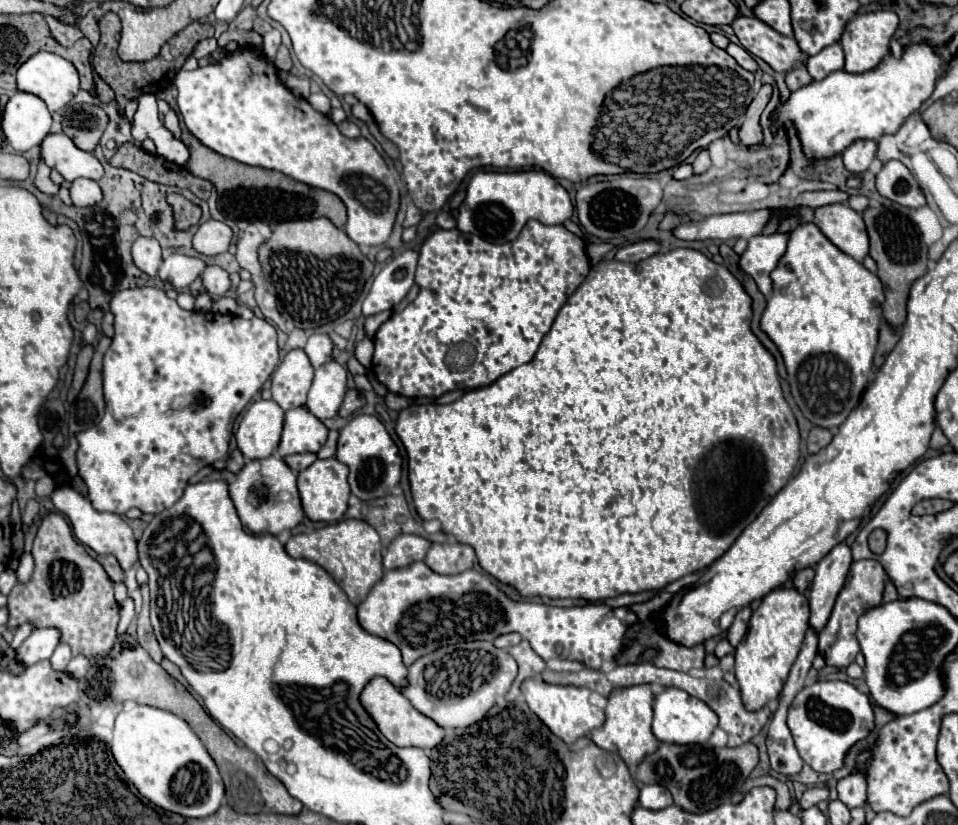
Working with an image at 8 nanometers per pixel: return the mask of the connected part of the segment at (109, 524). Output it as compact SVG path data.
M59 486L51 494L51 500L53 500L53 506L69 518L73 532L75 532L75 538L81 544L89 546L95 554L113 554L119 560L119 566L121 566L123 572L127 572L137 562L137 542L133 538L133 530L127 526L127 522L121 516L97 512L91 506L91 502L85 496L77 494L71 486Z

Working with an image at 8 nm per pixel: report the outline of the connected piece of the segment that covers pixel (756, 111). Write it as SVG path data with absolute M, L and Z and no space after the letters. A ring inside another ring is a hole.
M765 84L757 98L753 100L753 104L749 104L747 112L745 112L745 122L741 124L739 128L739 138L741 138L741 144L743 146L757 146L763 142L763 130L761 130L761 124L759 124L759 118L761 118L761 112L765 110L769 98L771 98L771 86Z

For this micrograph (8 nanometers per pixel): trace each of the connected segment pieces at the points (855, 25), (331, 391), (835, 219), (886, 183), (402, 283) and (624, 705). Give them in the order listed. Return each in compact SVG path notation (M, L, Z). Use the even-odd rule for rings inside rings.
M891 10L857 14L841 36L847 72L865 72L875 68L889 54L889 42L899 26L899 18Z
M335 360L319 366L315 370L315 378L307 396L307 408L319 420L337 416L337 410L343 402L347 390L347 372Z
M829 204L815 210L813 220L819 230L845 254L861 262L869 252L869 238L865 232L865 222L847 204Z
M889 160L877 174L877 192L905 208L927 206L925 194L909 168L897 160Z
M405 250L385 264L385 268L375 276L371 292L363 302L363 316L373 316L383 310L397 306L413 286L417 266L417 252Z
M641 684L637 688L625 688L625 692L613 692L613 696L609 696L607 700L607 708L605 708L605 716L607 722L593 730L591 740L603 748L603 750L617 750L617 754L625 760L625 764L635 770L645 756L653 754L659 746L657 738L651 732L651 720L653 720L653 708L651 708L651 686L649 684Z

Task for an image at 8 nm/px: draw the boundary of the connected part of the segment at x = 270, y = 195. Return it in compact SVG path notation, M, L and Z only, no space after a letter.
M181 122L181 130L183 130L181 140L191 150L191 158L185 164L185 168L189 172L193 172L193 176L205 178L205 180L209 180L217 188L219 198L221 198L221 202L219 202L221 204L221 212L227 218L261 220L261 222L267 222L269 226L273 226L275 222L283 222L283 220L301 220L301 218L325 216L337 228L345 226L345 222L347 222L347 208L345 208L343 200L339 196L335 196L333 192L307 186L303 182L297 182L297 180L285 176L283 172L277 172L277 170L255 168L255 166L241 164L237 160L229 160L229 158L213 152L211 148L205 148L187 130L187 126L183 122Z

